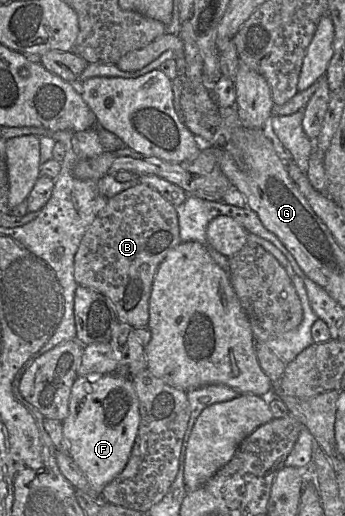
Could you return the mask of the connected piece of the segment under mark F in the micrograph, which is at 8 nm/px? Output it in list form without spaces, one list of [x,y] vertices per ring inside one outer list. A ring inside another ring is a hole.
[[[116,373],[105,374],[105,375],[89,374],[81,377],[77,376],[77,378],[75,379],[71,387],[71,393],[69,399],[69,412],[67,417],[62,421],[62,428],[63,428],[62,432],[65,441],[67,443],[67,453],[71,456],[73,461],[76,463],[76,465],[80,468],[80,470],[85,475],[92,491],[101,495],[102,489],[108,483],[110,483],[117,475],[119,475],[122,472],[122,470],[125,468],[137,435],[138,427],[139,427],[139,401],[132,384],[132,380],[124,378]]]

